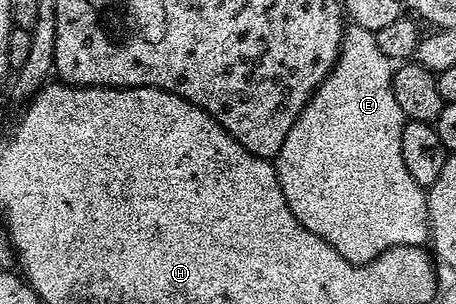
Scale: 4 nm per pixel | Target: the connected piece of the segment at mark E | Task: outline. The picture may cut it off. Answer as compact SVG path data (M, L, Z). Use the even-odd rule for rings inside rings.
M350 23L342 32L342 52L334 67L330 70L330 76L314 90L314 96L306 103L306 108L300 113L298 120L288 129L288 137L284 137L284 145L280 145L280 153L276 156L278 180L280 189L284 193L284 201L288 201L288 209L316 237L328 241L340 257L344 257L349 263L371 263L381 251L389 247L421 247L430 239L430 218L426 208L427 192L416 181L412 181L412 173L408 173L408 165L404 165L404 153L400 153L400 137L407 125L406 114L396 102L392 81L394 80L395 64L384 53L380 53L380 47L376 45L376 37L373 31L361 28L360 25Z

